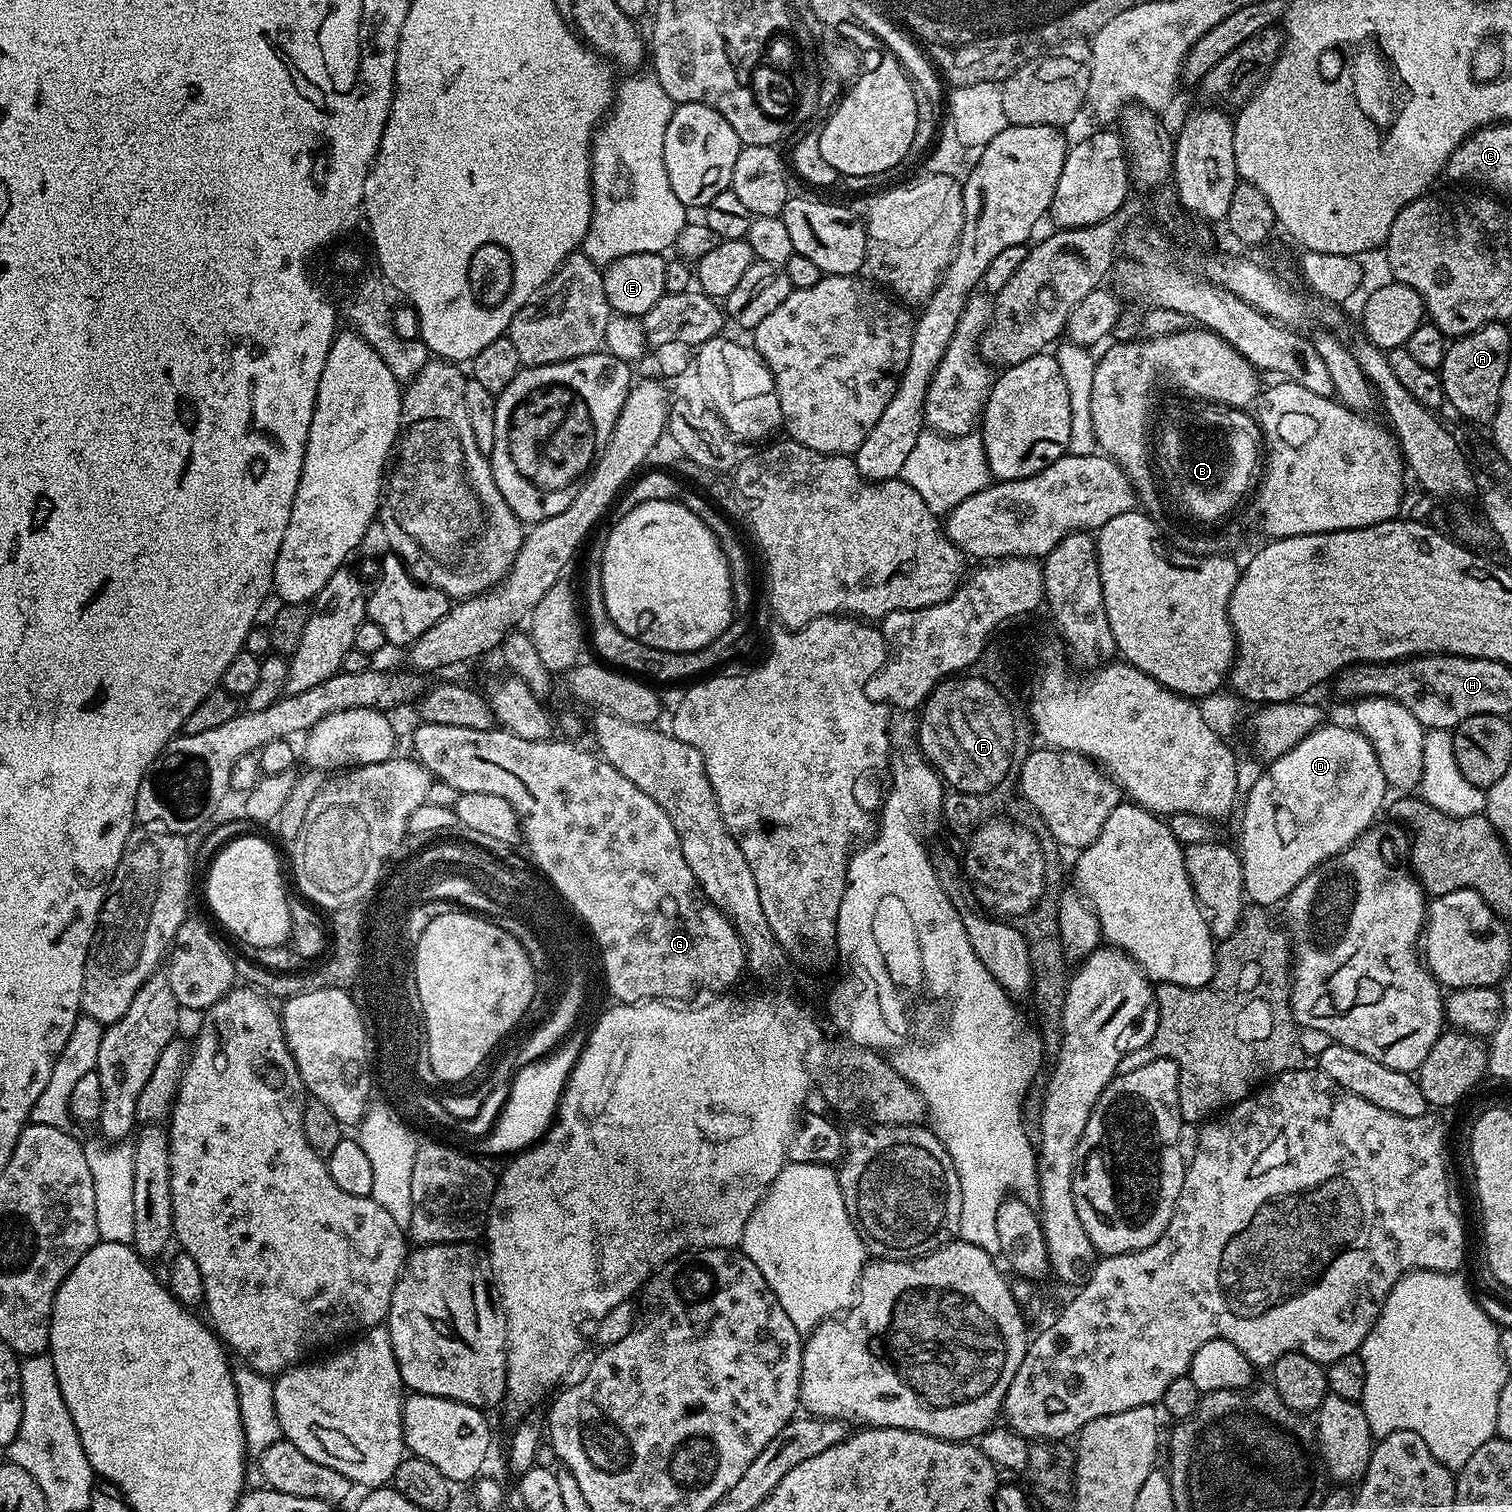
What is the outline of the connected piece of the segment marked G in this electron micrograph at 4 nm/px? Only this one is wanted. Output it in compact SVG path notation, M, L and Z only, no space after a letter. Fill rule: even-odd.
M417 723L416 733L412 736L412 748L414 751L415 759L419 760L427 772L432 773L433 777L441 784L449 784L454 786L456 793L462 792L477 792L478 794L498 794L498 798L506 798L506 802L510 802L510 806L515 810L516 817L520 819L520 831L522 833L523 843L528 843L528 848L532 851L532 856L536 859L538 867L544 871L544 876L549 885L559 894L560 898L566 902L570 902L579 908L580 915L588 917L588 920L592 921L592 926L596 928L597 936L600 936L600 940L604 941L605 946L608 948L608 976L611 976L611 987L609 993L611 997L622 1004L629 1004L630 1002L638 1002L639 1000L667 1000L669 1002L675 1001L676 996L684 996L687 992L692 992L695 988L720 988L716 990L728 990L732 983L739 978L740 975L745 975L746 961L744 959L744 943L740 940L739 934L736 932L736 927L725 918L722 913L714 907L713 904L709 904L706 897L704 897L704 891L698 886L698 882L694 878L694 874L690 874L690 866L686 866L686 858L682 858L682 846L678 842L678 834L674 834L674 825L670 823L670 818L666 818L666 810L662 810L662 806L658 806L658 802L654 802L654 798L649 798L648 795L642 794L642 790L638 790L638 786L634 786L634 782L630 782L630 778L626 778L622 774L618 774L618 770L614 770L614 766L610 766L610 762L606 762L603 756L597 754L595 751L587 752L584 748L579 748L576 742L569 742L564 738L553 738L551 740L539 740L538 742L530 742L526 738L518 738L514 734L503 730L470 730L465 727L459 726L444 726L444 725L432 725L427 723Z

